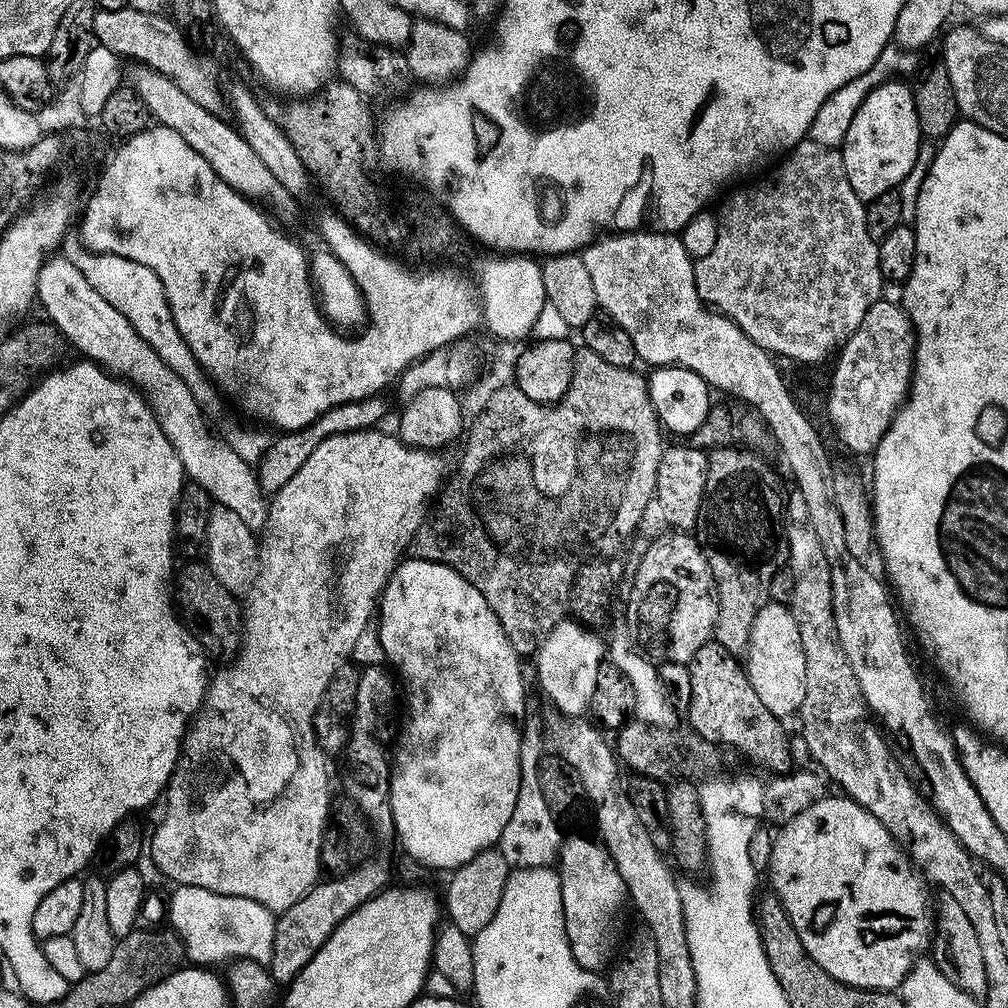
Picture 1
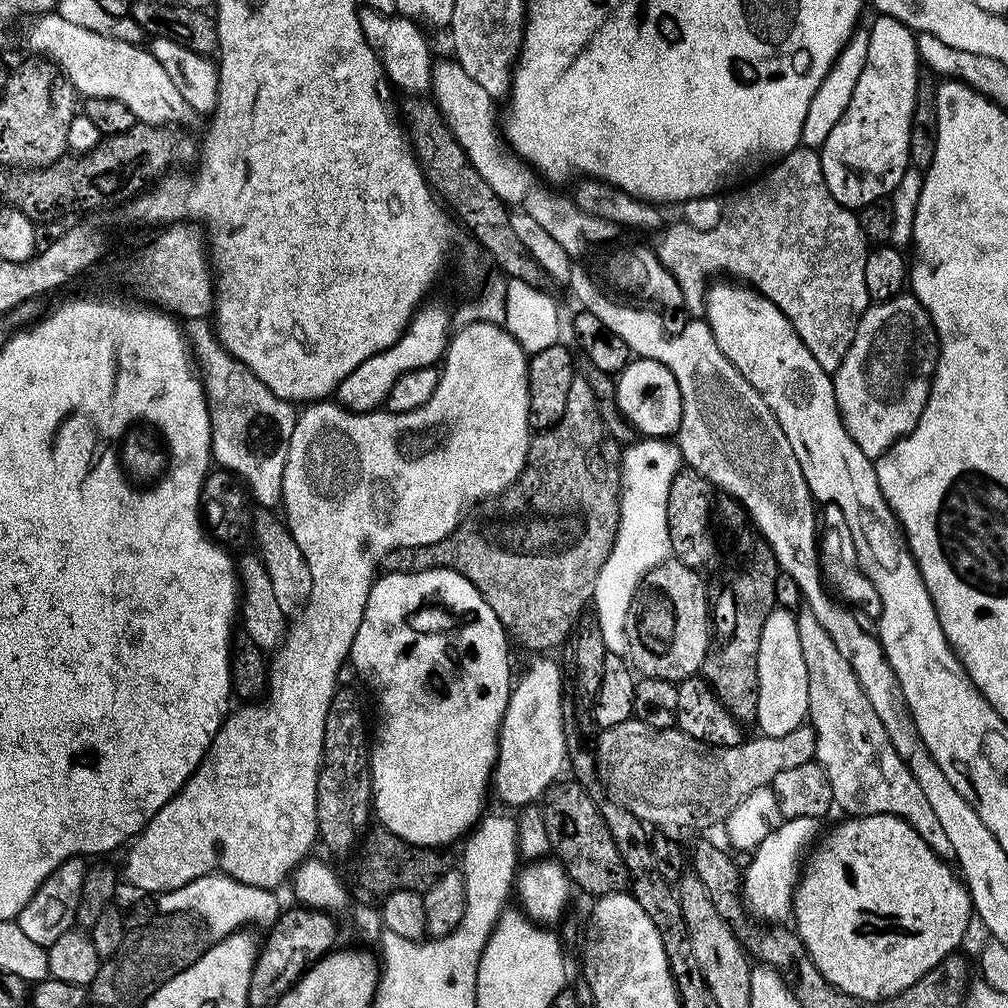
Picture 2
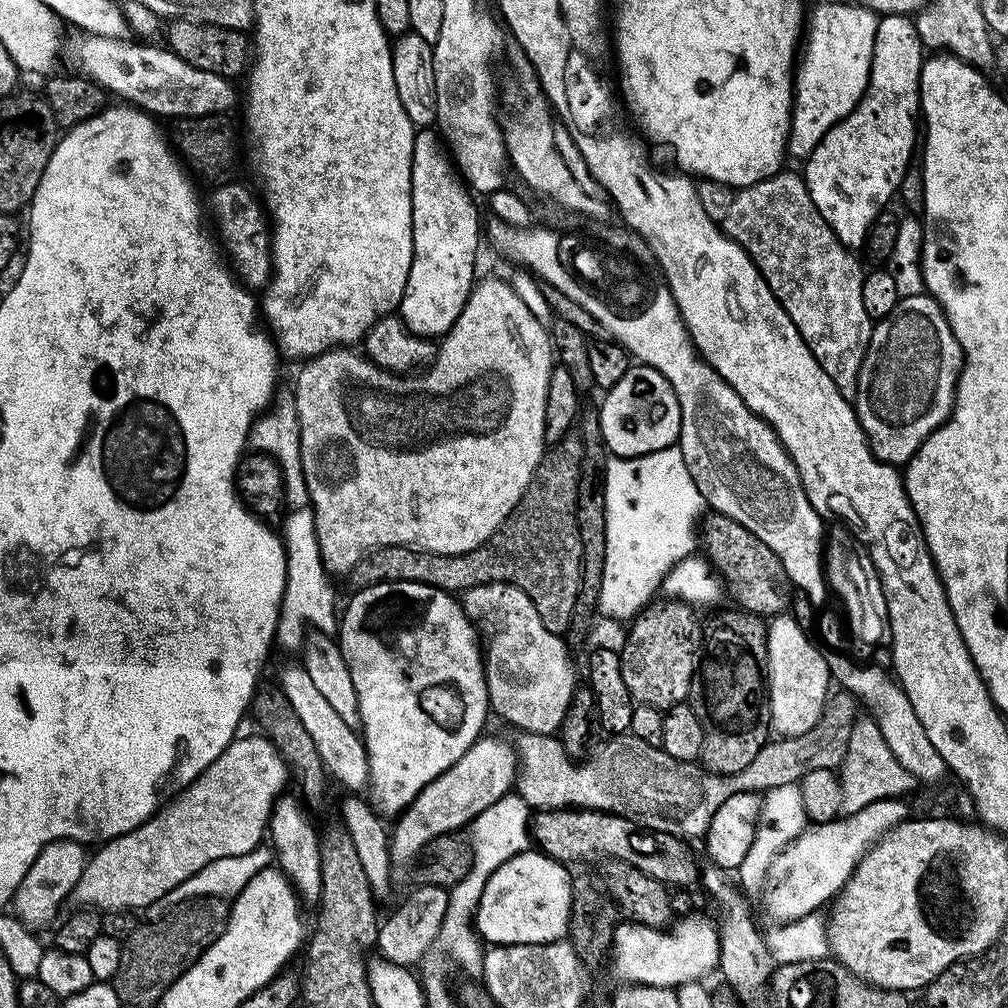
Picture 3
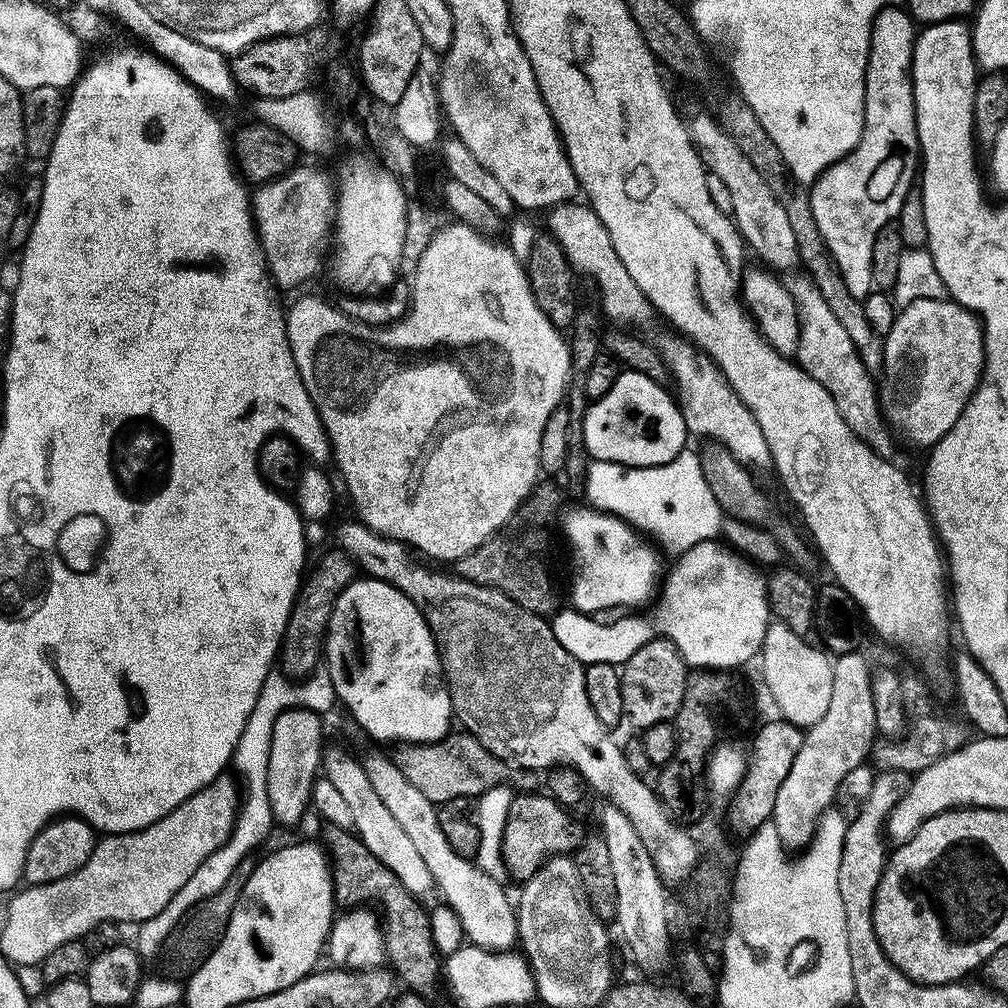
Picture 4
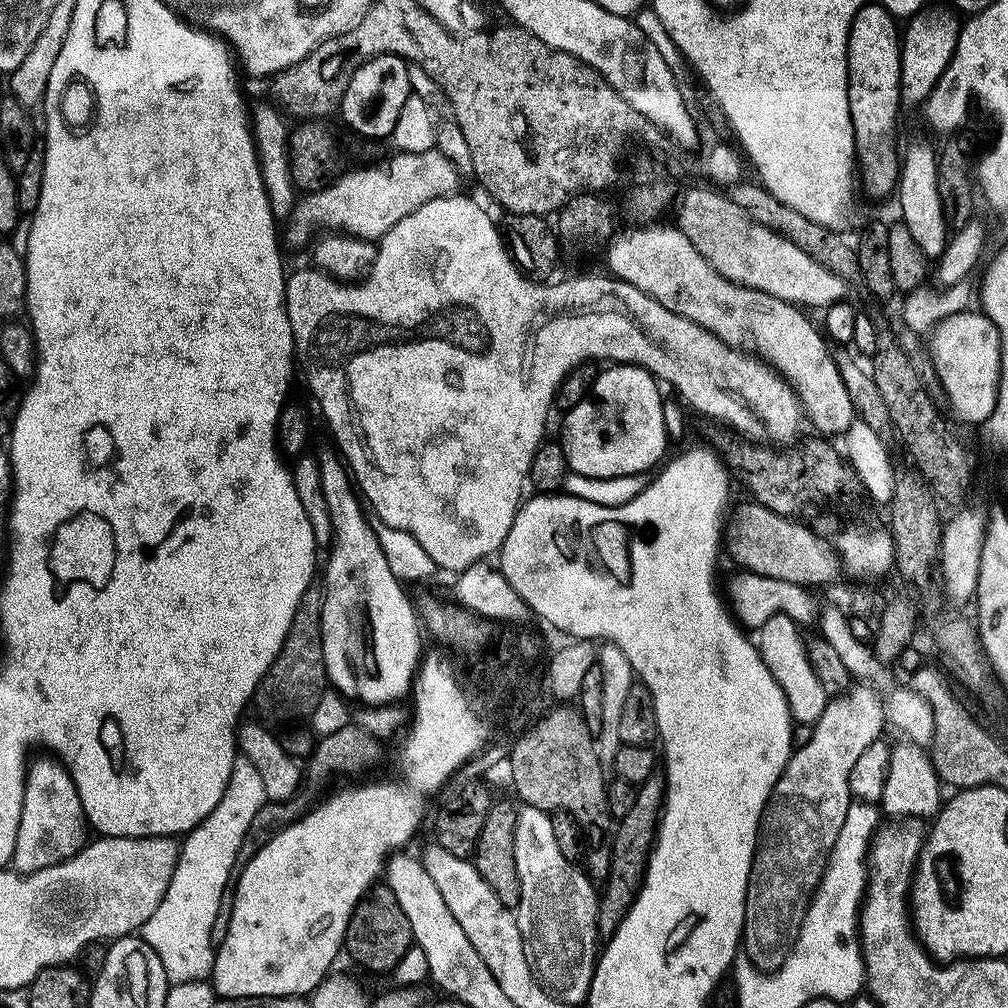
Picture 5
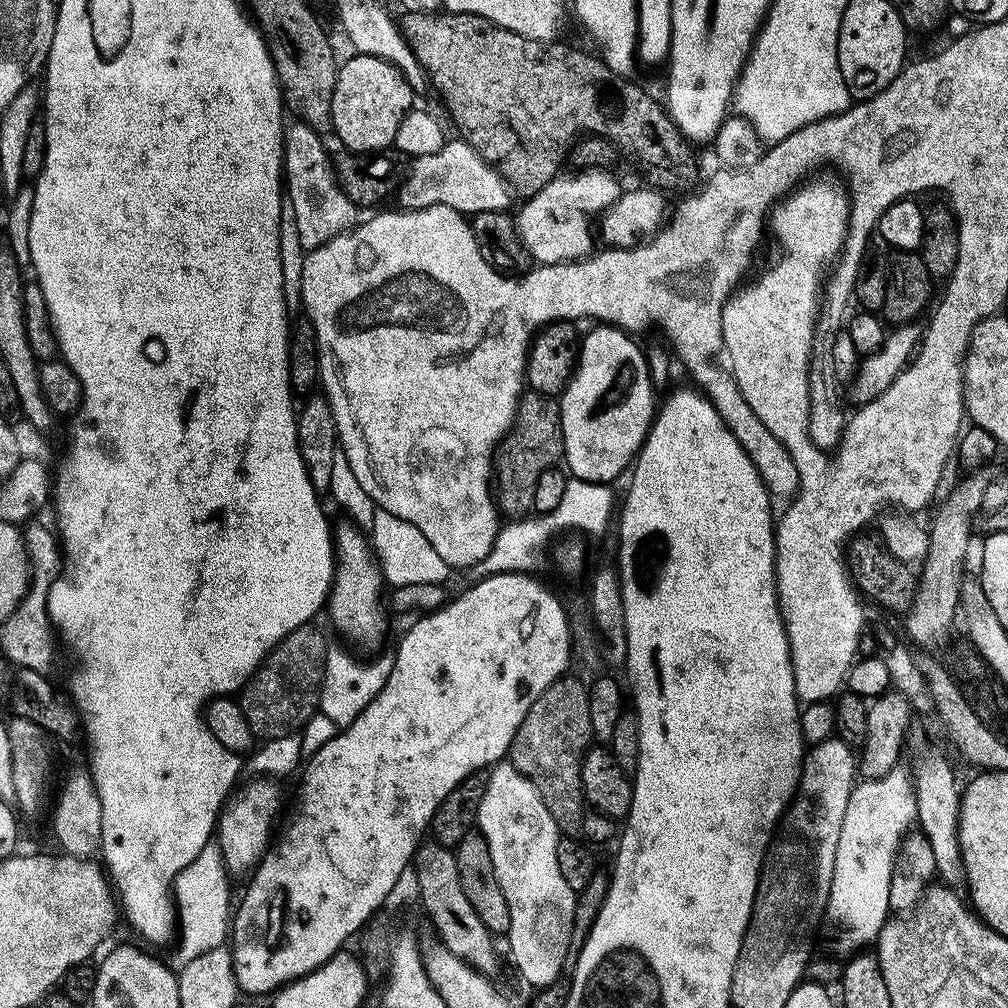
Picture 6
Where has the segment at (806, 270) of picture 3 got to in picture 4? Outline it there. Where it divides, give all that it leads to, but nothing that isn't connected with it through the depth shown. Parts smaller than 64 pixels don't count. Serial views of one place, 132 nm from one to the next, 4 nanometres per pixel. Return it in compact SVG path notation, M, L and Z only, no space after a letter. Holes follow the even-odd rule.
M807 275L800 276L794 277L786 284L788 292L796 303L800 318L800 342L794 355L795 359L805 374L814 377L830 394L830 398L834 398L834 406L838 406L838 414L842 414L842 418L846 418L846 426L850 426L850 430L854 430L854 434L858 434L858 438L865 440L879 456L891 457L894 436L885 421L878 395L878 384L877 381L872 381L875 380L873 373L866 370L854 342L850 340L850 334L846 334L842 322L838 322L838 318L834 318L834 310L830 310L830 306L826 306L826 298L822 298L822 294Z

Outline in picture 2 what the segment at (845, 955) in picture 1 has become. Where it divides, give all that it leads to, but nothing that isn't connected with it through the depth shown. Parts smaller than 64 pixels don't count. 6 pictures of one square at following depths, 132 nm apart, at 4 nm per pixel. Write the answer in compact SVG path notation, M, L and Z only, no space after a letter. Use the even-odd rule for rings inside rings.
M878 814L877 816L844 818L844 821L824 841L822 840L815 845L814 851L803 865L800 883L796 885L796 894L792 897L792 912L794 923L796 922L794 931L800 937L814 966L818 966L822 978L826 978L826 982L834 985L839 992L853 996L857 1002L889 1000L891 996L897 996L902 990L914 986L918 978L934 970L934 966L938 966L946 957L953 955L959 949L956 947L963 942L964 935L968 932L968 923L974 920L974 909L968 887L954 868L952 873L952 868L948 865L949 861L939 856L934 850L930 850L930 846L922 842L918 830L911 828L901 816Z

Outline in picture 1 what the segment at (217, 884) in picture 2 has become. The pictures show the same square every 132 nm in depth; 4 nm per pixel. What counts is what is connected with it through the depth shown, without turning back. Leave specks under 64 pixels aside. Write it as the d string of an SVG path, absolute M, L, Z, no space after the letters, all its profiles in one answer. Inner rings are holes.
M189 884L179 885L175 891L172 900L170 896L166 904L166 920L171 931L180 937L184 944L185 957L193 965L216 966L212 964L220 964L223 960L228 960L227 962L251 962L264 966L272 959L277 917L268 908L245 896L227 896Z

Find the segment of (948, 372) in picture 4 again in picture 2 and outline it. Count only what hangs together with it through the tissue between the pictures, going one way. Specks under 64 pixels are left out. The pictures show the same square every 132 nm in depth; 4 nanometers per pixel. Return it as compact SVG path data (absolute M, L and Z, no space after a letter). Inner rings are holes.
M901 294L892 300L869 303L843 364L832 376L840 417L844 419L850 438L858 442L858 450L862 450L862 454L879 458L893 444L915 430L932 389L932 375L936 373L936 359L939 357L940 342L936 338L936 327L932 325L928 311L915 296Z

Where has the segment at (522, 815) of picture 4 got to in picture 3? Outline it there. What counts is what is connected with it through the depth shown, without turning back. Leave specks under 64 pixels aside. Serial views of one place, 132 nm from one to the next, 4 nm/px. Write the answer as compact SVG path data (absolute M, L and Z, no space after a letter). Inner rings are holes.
M571 808L540 810L531 821L530 836L537 849L558 861L599 861L601 858L611 858L623 860L633 868L641 868L650 874L650 878L658 878L665 886L692 884L696 880L696 864L692 861L692 852L684 845L687 843L681 837L665 832L649 832L633 820L625 816L614 816L611 812Z

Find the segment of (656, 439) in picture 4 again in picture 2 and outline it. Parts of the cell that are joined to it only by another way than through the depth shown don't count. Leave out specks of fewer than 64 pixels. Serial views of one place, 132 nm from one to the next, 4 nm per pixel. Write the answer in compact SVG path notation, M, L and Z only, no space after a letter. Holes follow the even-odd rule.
M629 359L628 365L615 377L616 404L621 414L644 438L672 438L679 433L682 418L682 398L674 374L662 362Z

